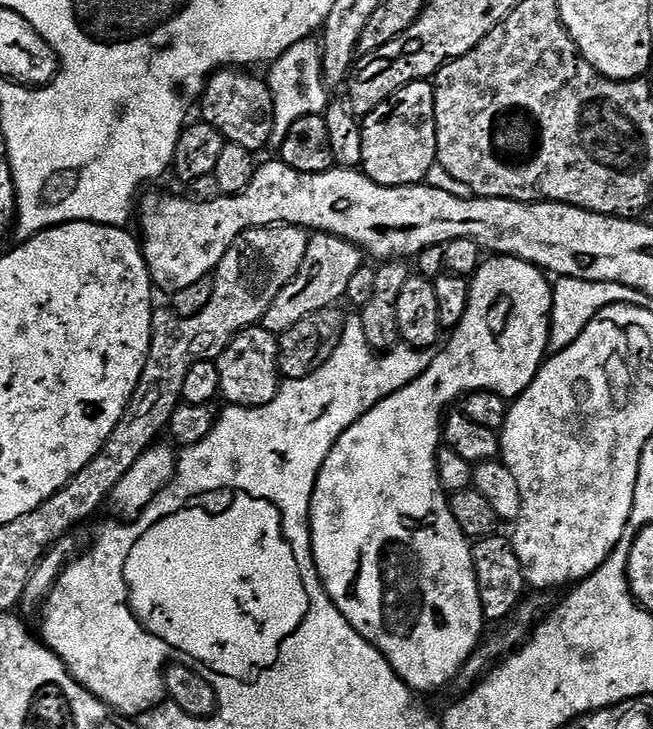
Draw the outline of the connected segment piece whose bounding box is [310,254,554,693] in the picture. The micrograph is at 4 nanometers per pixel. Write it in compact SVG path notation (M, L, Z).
M489 255L481 263L480 269L470 277L470 302L466 306L466 314L462 314L462 322L458 322L458 326L451 329L449 336L452 337L449 338L448 345L446 345L446 340L443 347L433 355L431 366L417 380L410 382L402 390L390 394L390 398L378 402L378 406L374 406L361 420L354 422L354 426L350 426L341 434L336 445L330 450L316 479L312 495L310 523L312 526L312 557L316 559L316 569L320 575L320 581L323 582L324 589L327 590L334 606L346 618L346 622L350 622L350 626L354 626L354 630L358 630L358 634L362 634L362 638L369 640L388 659L390 666L400 675L401 680L417 693L432 692L435 688L444 688L455 676L457 679L463 673L466 661L480 647L482 637L485 635L484 627L486 627L486 621L482 614L482 602L478 598L478 582L472 565L472 544L459 528L454 514L450 514L448 505L450 496L441 488L438 478L436 454L442 447L442 425L446 419L446 413L455 405L452 403L456 399L457 403L469 392L496 392L505 398L515 398L531 386L541 364L549 355L548 331L552 325L550 317L552 315L553 287L553 281L537 264L519 260L516 256Z

